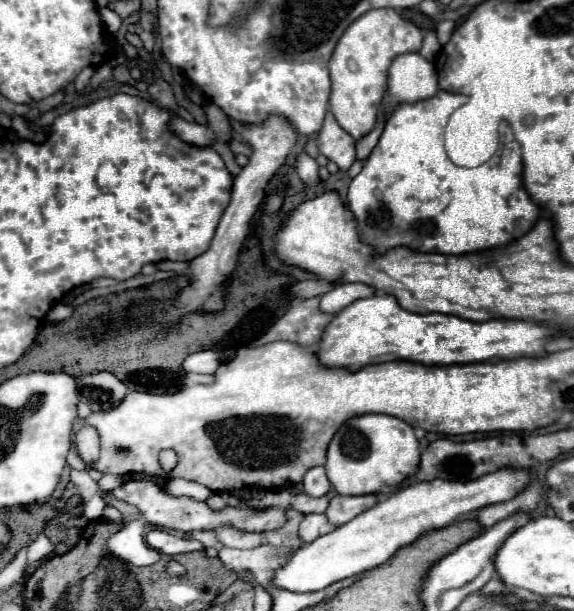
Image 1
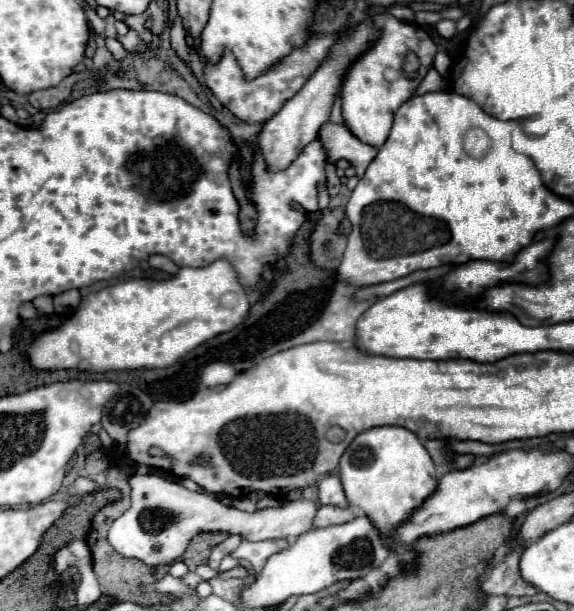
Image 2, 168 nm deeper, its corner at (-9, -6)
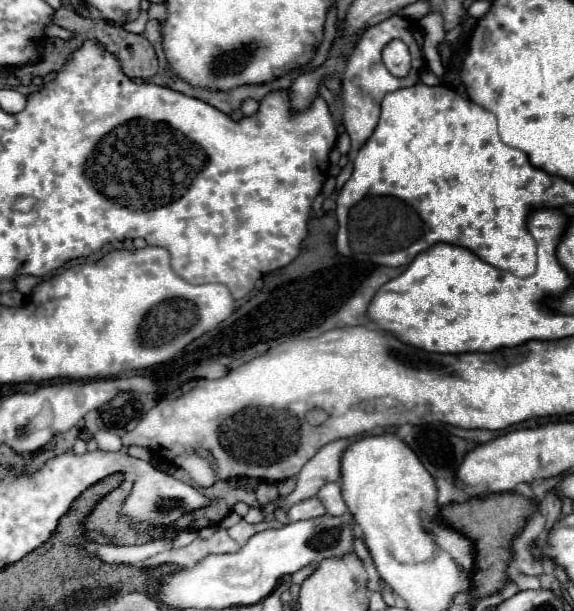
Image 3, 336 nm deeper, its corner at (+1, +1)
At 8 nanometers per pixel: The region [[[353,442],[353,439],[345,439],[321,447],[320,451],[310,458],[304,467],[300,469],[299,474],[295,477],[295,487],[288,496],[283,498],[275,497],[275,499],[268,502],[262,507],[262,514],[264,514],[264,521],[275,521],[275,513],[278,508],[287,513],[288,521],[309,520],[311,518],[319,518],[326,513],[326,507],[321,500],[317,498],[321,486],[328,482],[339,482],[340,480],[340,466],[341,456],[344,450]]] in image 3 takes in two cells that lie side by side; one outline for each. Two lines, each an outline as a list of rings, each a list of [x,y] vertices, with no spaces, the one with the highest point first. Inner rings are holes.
[[[345,439],[321,447],[320,451],[310,458],[295,477],[295,487],[288,496],[275,497],[262,507],[264,521],[275,521],[275,513],[278,508],[288,513],[292,506],[317,497],[321,486],[328,482],[339,482],[341,456],[344,450],[353,442],[353,439]]]
[[[312,497],[292,506],[292,508],[288,510],[287,517],[288,521],[297,521],[319,518],[319,516],[323,514],[327,514],[324,503],[321,503],[321,500],[317,497]]]

